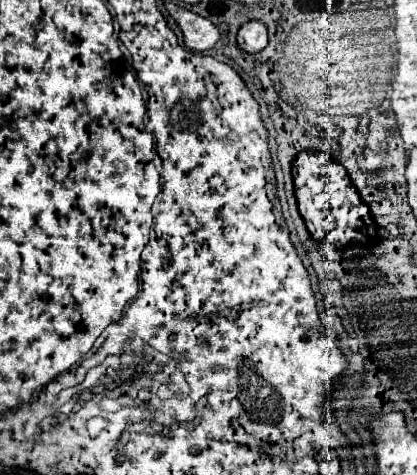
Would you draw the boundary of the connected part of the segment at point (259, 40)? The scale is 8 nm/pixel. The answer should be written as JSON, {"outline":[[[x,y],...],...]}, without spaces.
{"outline":[[[257,20],[243,24],[239,28],[239,34],[237,34],[237,44],[247,54],[261,52],[267,46],[267,28]]]}

